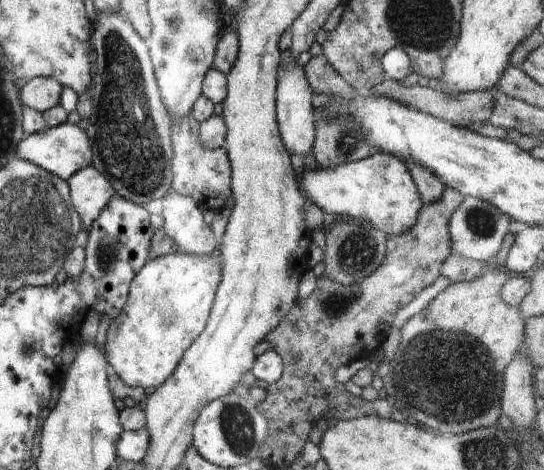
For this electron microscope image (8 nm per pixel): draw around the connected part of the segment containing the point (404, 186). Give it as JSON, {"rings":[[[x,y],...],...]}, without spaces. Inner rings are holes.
{"rings":[[[382,151],[339,166],[321,168],[317,164],[312,170],[304,168],[297,184],[303,196],[307,196],[321,210],[356,218],[386,235],[398,235],[409,230],[417,222],[424,204],[404,161]]]}

